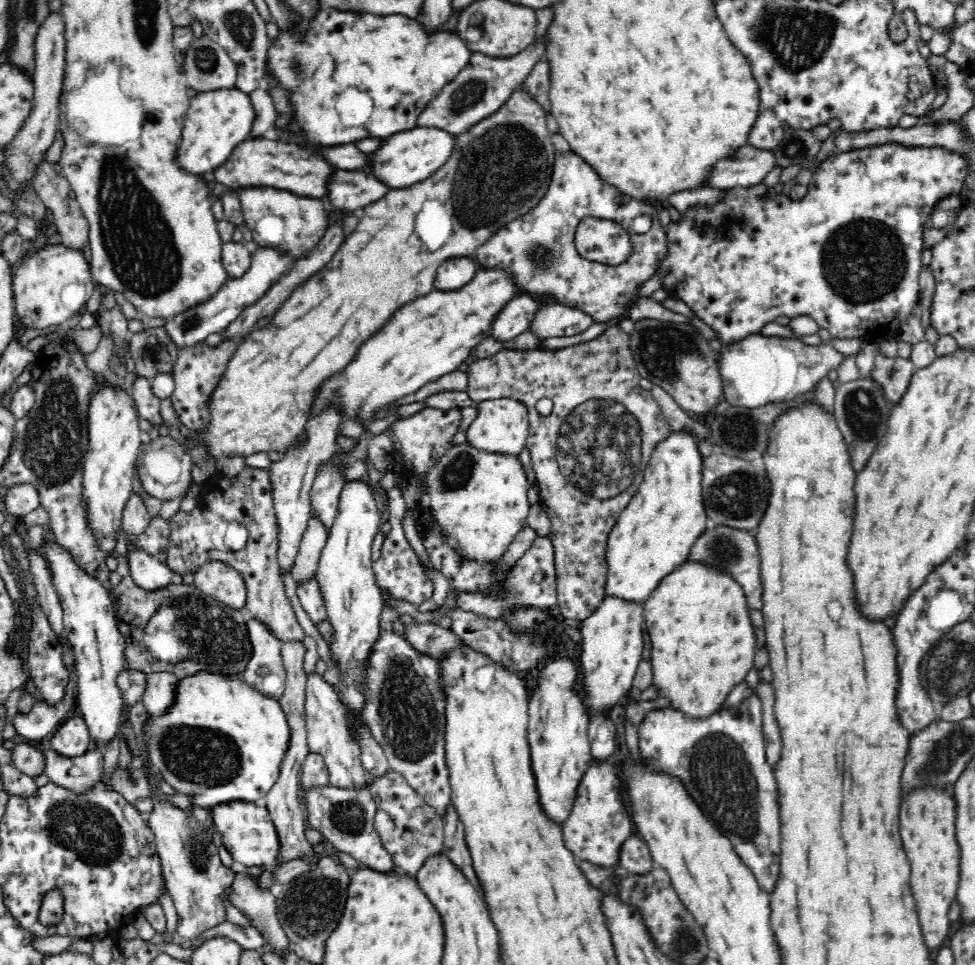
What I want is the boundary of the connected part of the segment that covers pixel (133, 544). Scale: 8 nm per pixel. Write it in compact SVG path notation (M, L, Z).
M154 516L143 533L132 533L130 537L125 535L124 538L131 549L157 556L162 552L168 552L170 532L172 527L168 520L164 520L162 516Z

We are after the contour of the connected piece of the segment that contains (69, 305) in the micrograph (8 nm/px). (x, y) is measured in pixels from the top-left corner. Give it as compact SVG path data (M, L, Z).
M46 244L33 252L29 257L22 256L23 261L14 272L13 295L16 325L23 330L46 330L50 326L64 323L70 324L70 318L82 313L86 301L93 292L94 284L91 278L90 263L83 257L82 252L66 248L63 244Z

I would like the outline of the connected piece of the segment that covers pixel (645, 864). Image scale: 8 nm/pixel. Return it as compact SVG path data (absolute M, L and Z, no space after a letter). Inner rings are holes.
M630 835L623 842L620 856L618 856L620 867L624 868L628 874L634 875L646 874L648 870L652 870L654 863L648 846L641 837Z

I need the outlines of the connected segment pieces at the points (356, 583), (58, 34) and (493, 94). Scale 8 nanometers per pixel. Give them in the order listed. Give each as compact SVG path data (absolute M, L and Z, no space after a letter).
M362 479L344 486L337 516L330 526L329 536L320 556L315 579L319 584L331 626L328 648L330 660L338 668L340 680L334 685L349 726L349 736L360 743L360 728L366 728L364 708L368 702L368 660L380 639L380 618L385 599L378 586L370 559L372 541L384 522L378 514L376 488Z
M52 12L40 26L35 40L36 70L33 76L33 101L31 111L16 138L5 147L4 164L9 166L8 181L12 189L21 189L26 181L31 180L39 160L54 142L59 130L59 98L63 87L66 58L66 22L62 12Z
M529 46L510 58L494 58L482 53L470 54L467 65L426 106L418 116L418 125L436 125L458 136L477 122L488 118L505 106L522 81L544 54L544 46Z

